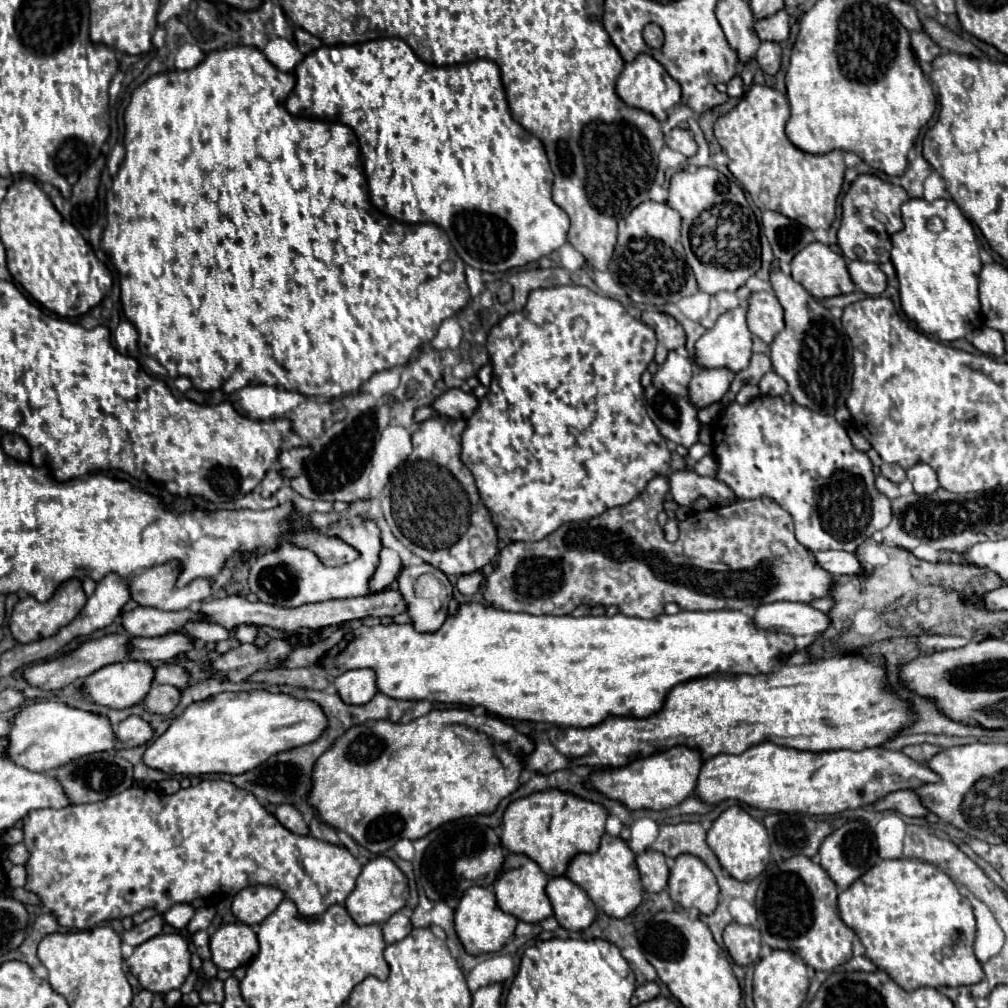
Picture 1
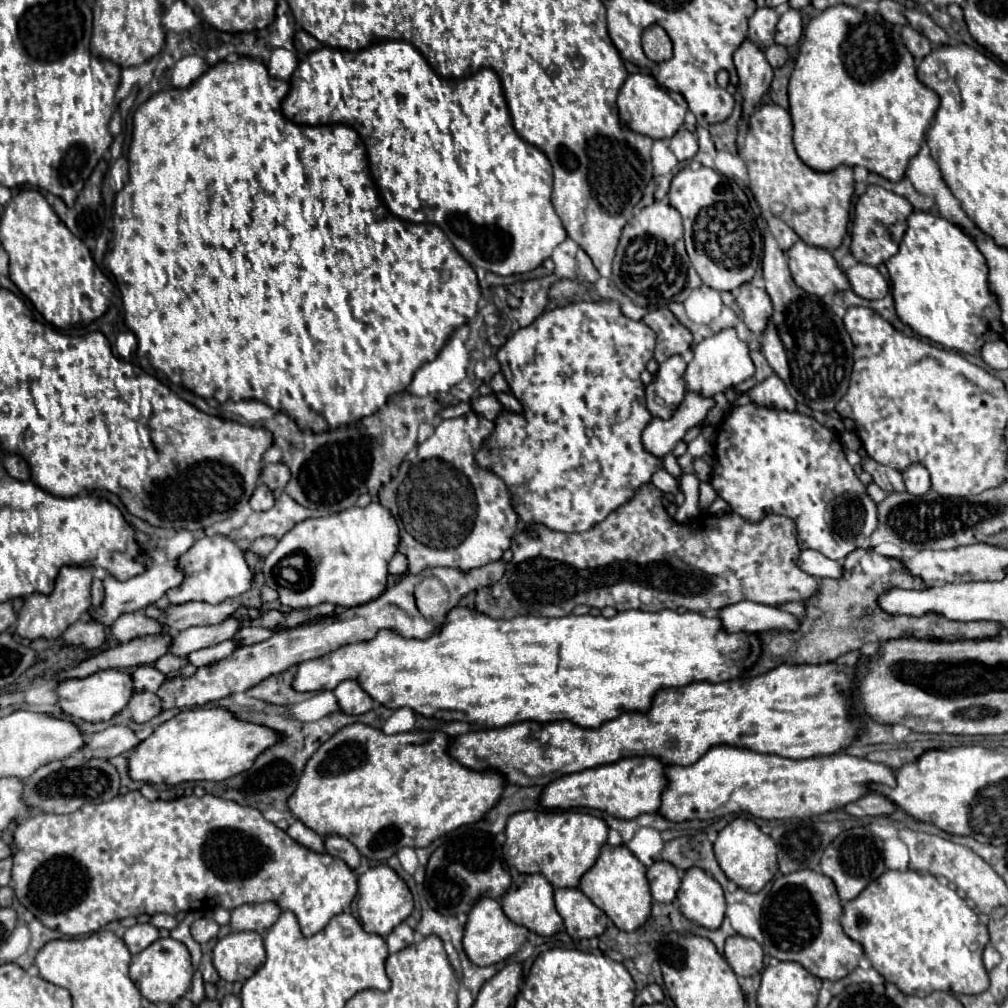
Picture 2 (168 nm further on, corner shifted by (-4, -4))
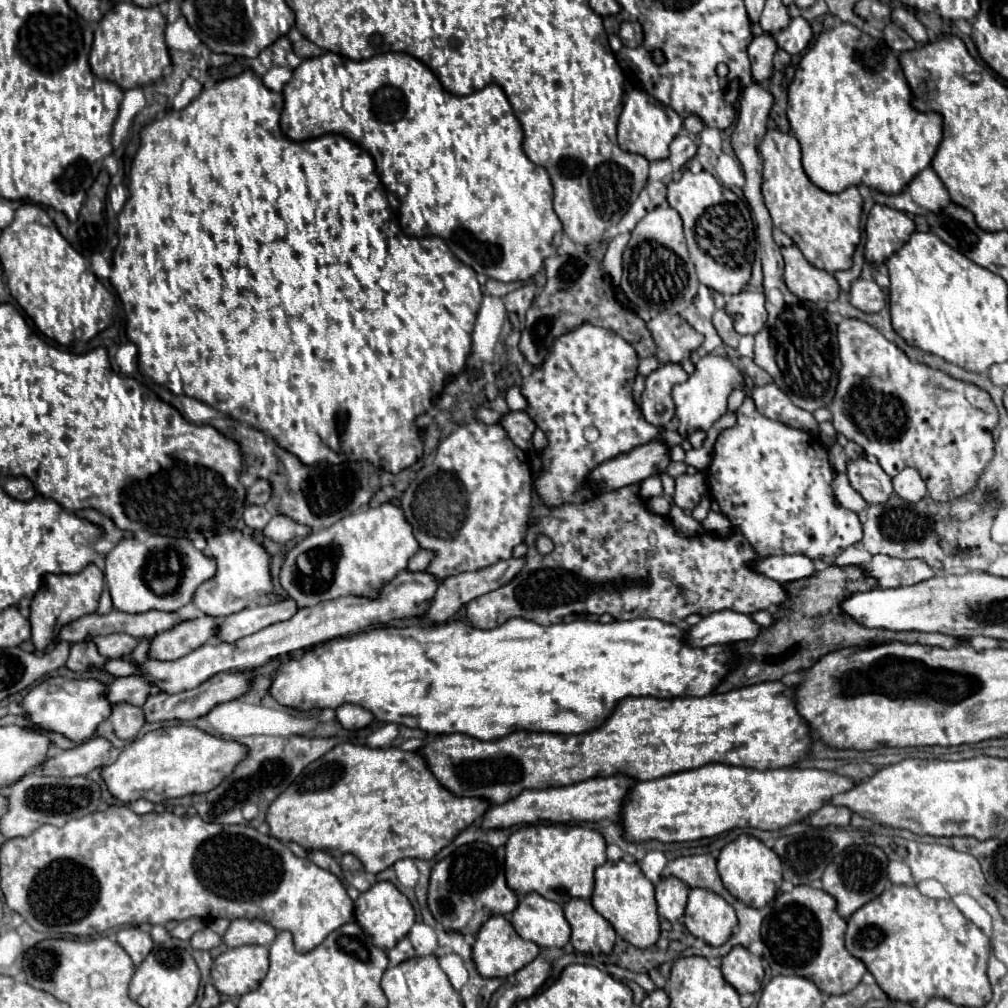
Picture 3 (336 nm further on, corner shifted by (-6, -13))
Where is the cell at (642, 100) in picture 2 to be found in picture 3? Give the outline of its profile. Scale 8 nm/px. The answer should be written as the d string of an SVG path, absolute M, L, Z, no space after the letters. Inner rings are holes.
M631 89L625 95L623 103L623 113L619 117L617 125L617 137L619 137L619 147L631 153L639 153L647 157L649 161L657 159L667 159L669 157L669 143L679 135L683 126L683 118L671 108L657 103L647 91L641 89Z

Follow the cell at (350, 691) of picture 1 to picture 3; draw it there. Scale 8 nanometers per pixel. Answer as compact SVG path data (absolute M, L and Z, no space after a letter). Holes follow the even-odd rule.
M345 703L345 705L337 707L335 711L337 711L339 723L345 729L363 729L363 727L369 727L371 721L373 721L373 713L363 709L363 707L359 707L359 705Z

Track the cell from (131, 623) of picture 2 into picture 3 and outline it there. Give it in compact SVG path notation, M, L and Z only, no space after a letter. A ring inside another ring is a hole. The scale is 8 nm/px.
M113 633L113 635L105 635L105 637L95 637L93 641L97 643L99 653L105 657L125 657L139 643L135 637L131 637L127 633Z

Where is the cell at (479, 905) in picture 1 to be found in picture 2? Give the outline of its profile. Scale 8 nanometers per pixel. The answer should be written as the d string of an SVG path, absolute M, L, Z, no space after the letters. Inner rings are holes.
M481 898L473 910L469 912L469 920L465 924L465 936L463 936L463 948L469 956L469 960L477 966L491 966L491 964L499 964L509 960L527 940L529 930L525 926L519 926L515 922L511 922L503 910L501 910L501 902L493 900L493 898Z

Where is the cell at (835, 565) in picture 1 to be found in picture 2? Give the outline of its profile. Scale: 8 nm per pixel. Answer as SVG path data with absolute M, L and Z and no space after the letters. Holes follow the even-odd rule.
M801 550L799 558L797 558L797 566L815 578L841 576L841 562L829 560L827 556L821 556L821 552L817 552L817 550Z

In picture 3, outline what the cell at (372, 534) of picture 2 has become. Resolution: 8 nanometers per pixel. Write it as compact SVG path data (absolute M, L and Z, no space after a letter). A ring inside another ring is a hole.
M383 503L375 509L347 515L327 529L311 531L285 555L279 581L287 597L291 597L299 609L347 595L375 599L379 597L381 587L391 583L419 549L401 509Z

